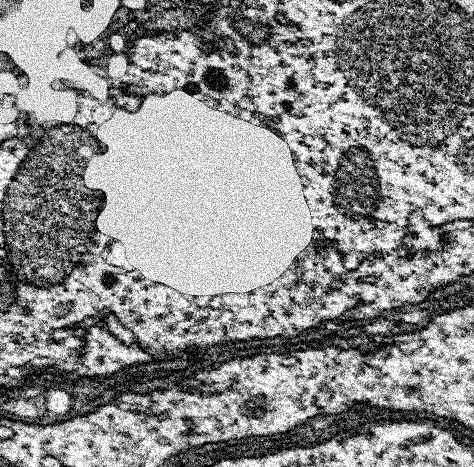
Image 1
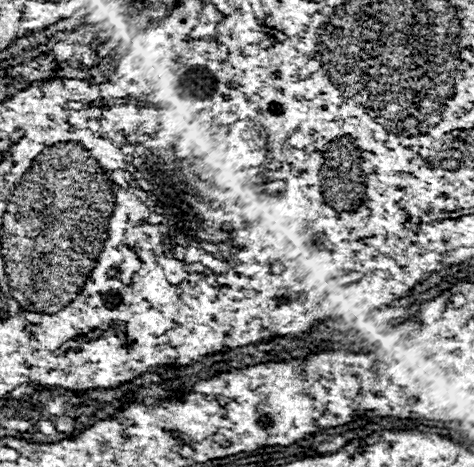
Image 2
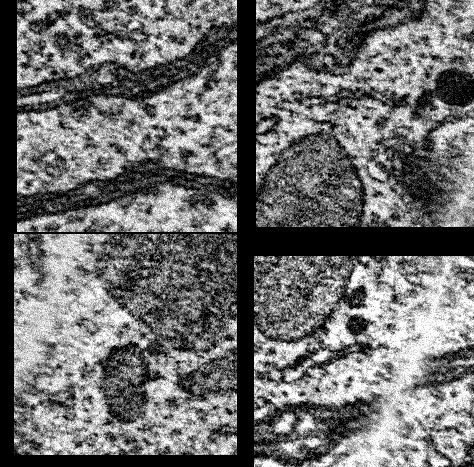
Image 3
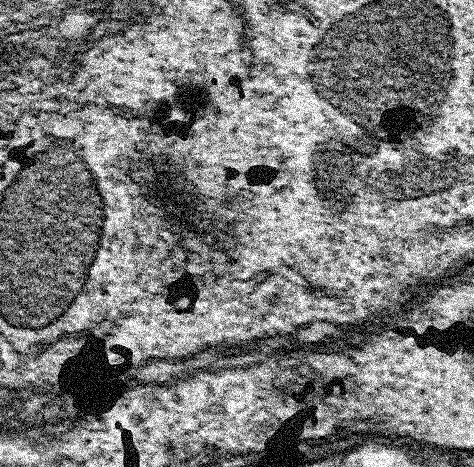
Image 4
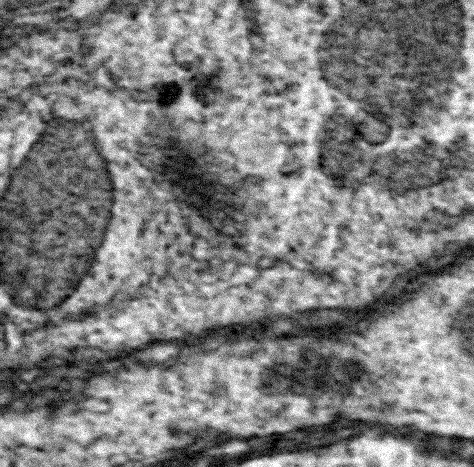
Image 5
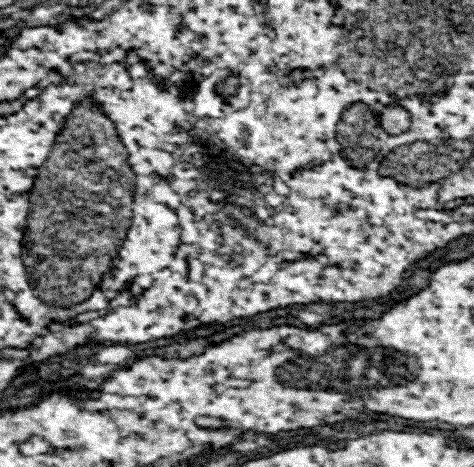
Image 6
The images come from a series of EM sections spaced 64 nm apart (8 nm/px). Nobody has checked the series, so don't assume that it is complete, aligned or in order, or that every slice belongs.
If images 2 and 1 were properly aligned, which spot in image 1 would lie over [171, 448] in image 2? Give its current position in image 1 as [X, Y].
[161, 431]

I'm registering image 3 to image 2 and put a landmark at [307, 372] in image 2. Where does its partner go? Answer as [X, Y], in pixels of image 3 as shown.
[85, 121]

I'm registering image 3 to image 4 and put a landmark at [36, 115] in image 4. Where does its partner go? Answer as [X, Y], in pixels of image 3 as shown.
[299, 100]

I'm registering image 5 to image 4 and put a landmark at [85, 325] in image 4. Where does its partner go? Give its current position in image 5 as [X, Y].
[91, 307]

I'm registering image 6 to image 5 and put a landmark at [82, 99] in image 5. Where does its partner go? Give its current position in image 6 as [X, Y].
[101, 98]

